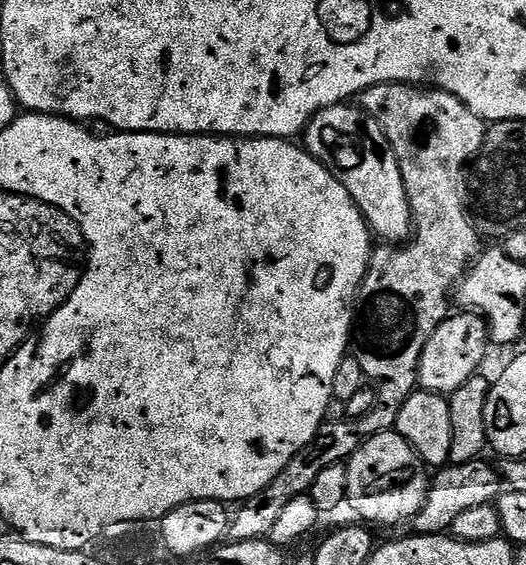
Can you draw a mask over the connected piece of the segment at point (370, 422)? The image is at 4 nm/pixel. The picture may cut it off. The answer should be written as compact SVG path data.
M384 82L367 88L359 96L359 105L379 123L393 146L413 217L413 233L408 241L404 244L381 244L378 245L378 250L376 247L370 253L369 267L357 289L355 299L351 357L359 360L359 368L363 368L366 379L376 390L377 403L362 418L339 423L326 422L313 437L313 442L299 451L287 464L287 468L283 468L283 472L279 472L279 476L275 476L275 480L271 480L271 484L263 488L263 492L240 503L236 507L237 514L235 510L229 523L228 537L235 542L268 538L271 528L275 528L277 518L286 510L287 504L291 504L295 496L308 494L311 484L315 484L316 478L326 468L352 458L353 453L371 436L396 427L401 405L418 389L417 366L423 355L423 348L426 347L427 340L431 339L431 334L450 316L451 295L483 246L479 231L467 209L466 199L465 202L461 199L461 169L464 168L465 161L467 166L481 151L487 129L485 119L475 116L475 112L471 112L467 104L445 90L422 88L403 82Z

